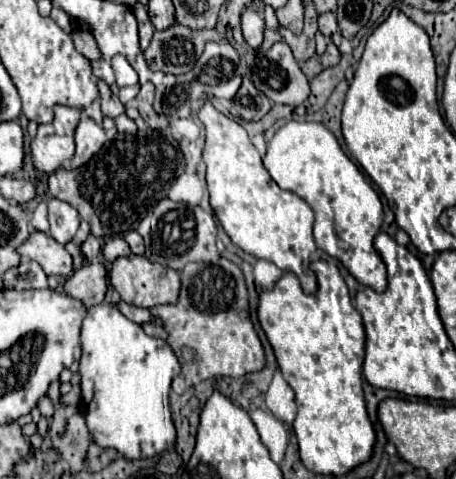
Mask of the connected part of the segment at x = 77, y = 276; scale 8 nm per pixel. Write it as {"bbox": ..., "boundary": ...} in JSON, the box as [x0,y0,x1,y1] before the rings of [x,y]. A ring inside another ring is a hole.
{"bbox":[65,259,107,307],"boundary":[[[93,259],[85,263],[81,269],[77,269],[67,281],[65,291],[83,301],[85,307],[93,307],[103,303],[107,293],[107,269],[99,259]]]}

